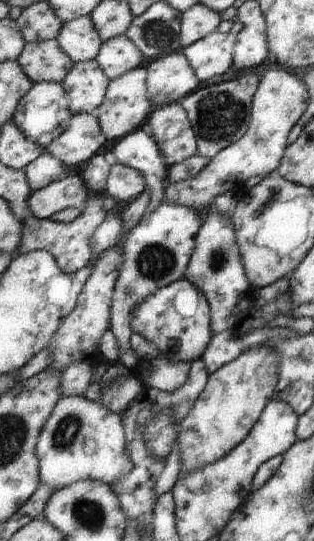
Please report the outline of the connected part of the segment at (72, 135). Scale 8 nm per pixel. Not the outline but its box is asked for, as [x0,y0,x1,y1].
[45,114,102,169]

